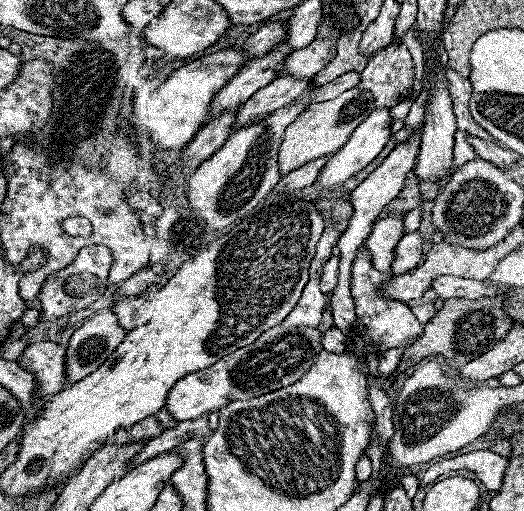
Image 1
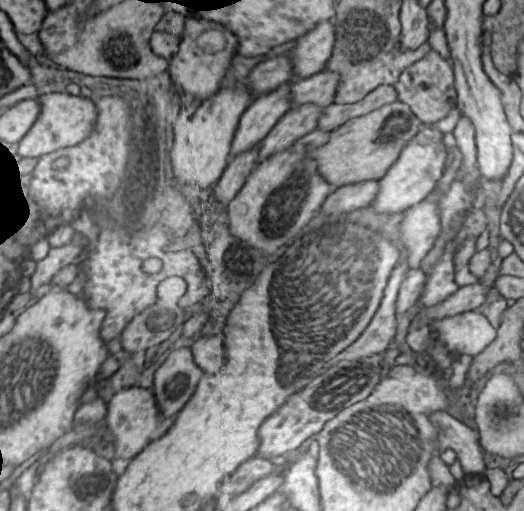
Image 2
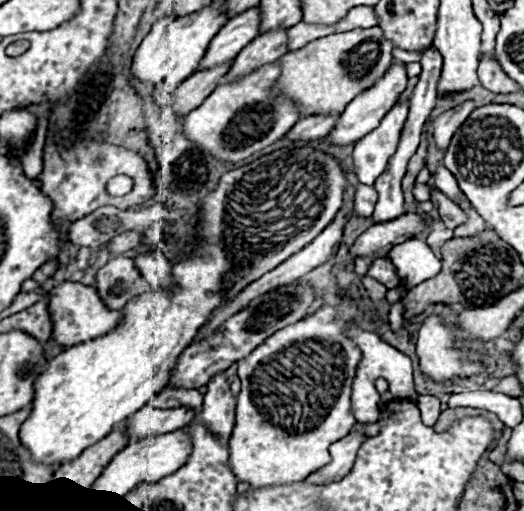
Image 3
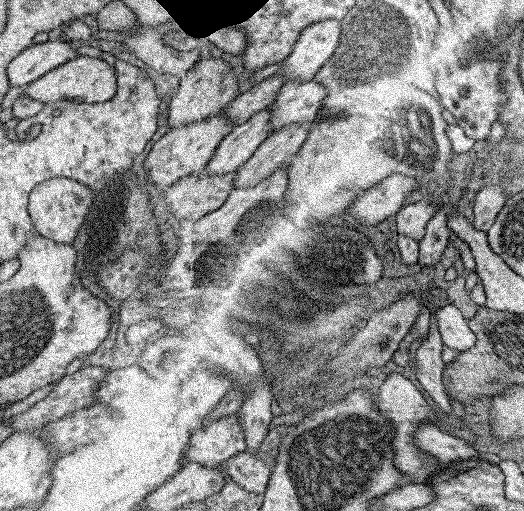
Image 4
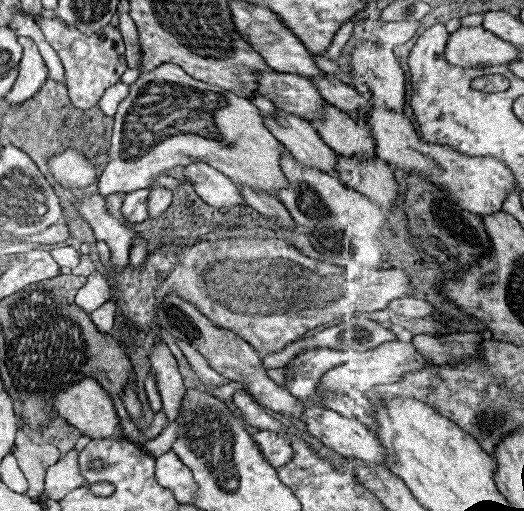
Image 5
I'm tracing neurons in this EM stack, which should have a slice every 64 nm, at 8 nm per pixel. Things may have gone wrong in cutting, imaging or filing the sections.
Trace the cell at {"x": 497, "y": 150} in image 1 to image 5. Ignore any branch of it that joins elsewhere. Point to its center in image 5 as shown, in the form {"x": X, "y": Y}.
{"x": 33, "y": 71}

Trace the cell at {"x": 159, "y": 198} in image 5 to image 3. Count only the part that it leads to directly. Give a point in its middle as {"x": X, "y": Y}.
{"x": 366, "y": 197}

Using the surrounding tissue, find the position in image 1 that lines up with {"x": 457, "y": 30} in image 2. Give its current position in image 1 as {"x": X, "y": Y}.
{"x": 427, "y": 27}

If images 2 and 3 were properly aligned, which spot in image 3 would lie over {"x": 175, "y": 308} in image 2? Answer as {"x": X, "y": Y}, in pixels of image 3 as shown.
{"x": 116, "y": 210}

